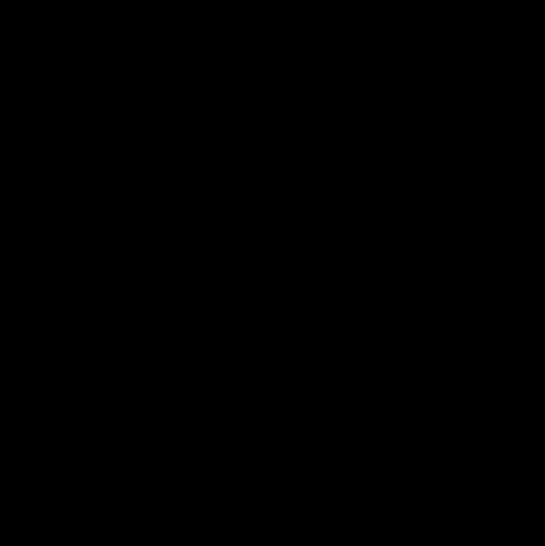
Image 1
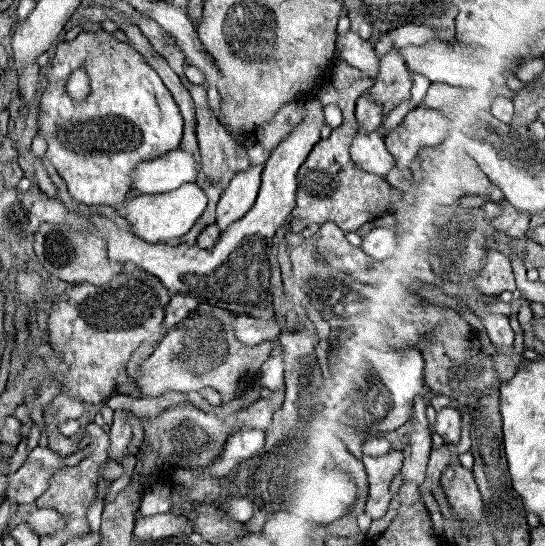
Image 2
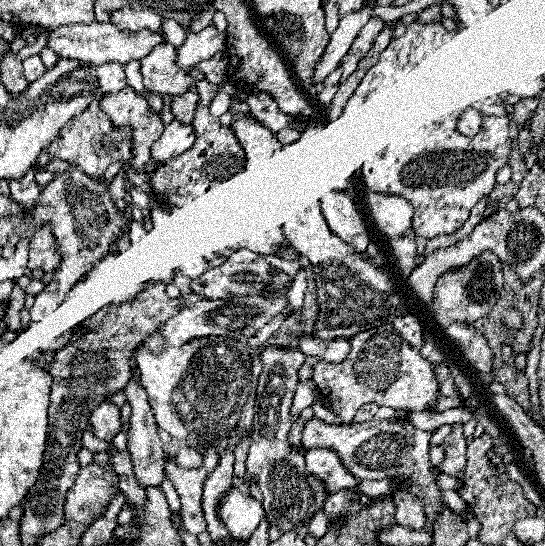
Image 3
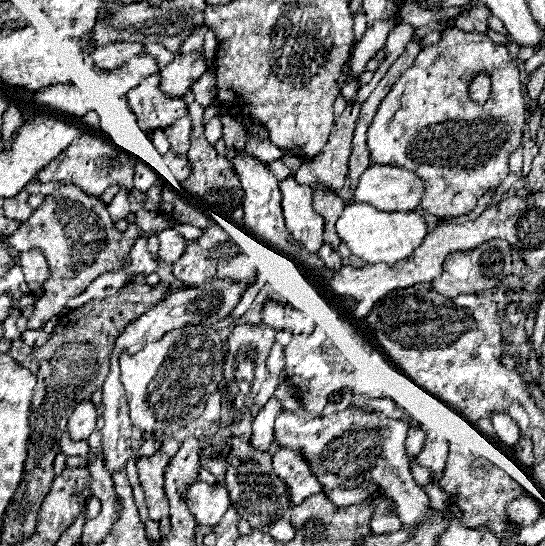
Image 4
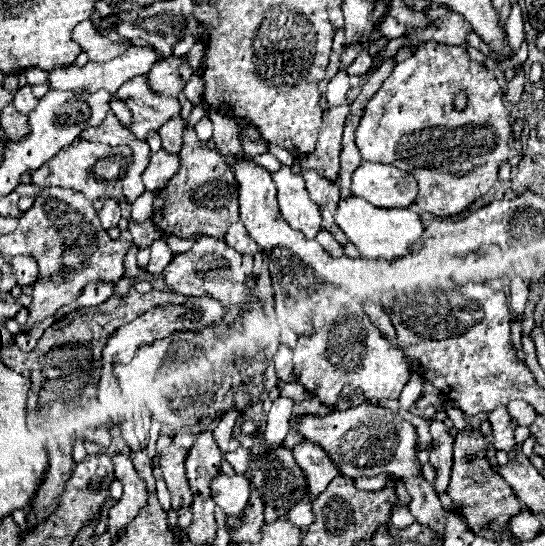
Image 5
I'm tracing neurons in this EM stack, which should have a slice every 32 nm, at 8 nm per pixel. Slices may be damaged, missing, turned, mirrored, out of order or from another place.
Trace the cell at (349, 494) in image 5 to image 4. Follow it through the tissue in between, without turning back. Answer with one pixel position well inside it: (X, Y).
(321, 531)

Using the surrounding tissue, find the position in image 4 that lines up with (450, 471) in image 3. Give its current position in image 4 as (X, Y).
(430, 463)

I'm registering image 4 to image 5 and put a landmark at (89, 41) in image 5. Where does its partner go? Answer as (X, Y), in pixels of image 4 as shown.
(92, 49)

